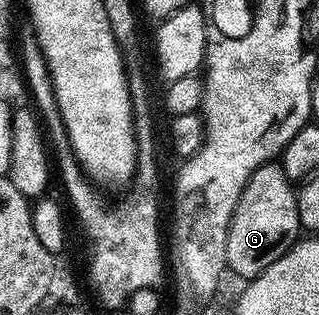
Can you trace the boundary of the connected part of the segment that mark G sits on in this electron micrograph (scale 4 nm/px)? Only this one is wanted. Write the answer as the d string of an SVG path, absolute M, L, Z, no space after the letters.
M279 164L260 166L250 176L242 196L238 200L235 212L228 225L228 239L226 240L226 266L243 280L256 278L270 264L274 264L276 258L281 258L291 246L296 245L302 234L300 217L298 216L298 204L296 203L297 191L294 189L293 179L284 175L284 168Z

